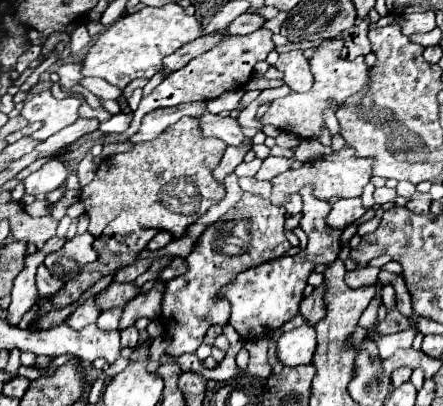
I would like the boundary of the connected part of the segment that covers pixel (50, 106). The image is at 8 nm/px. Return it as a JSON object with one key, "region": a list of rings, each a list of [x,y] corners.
{"region":[[[44,89],[44,91],[36,93],[22,107],[22,117],[28,123],[34,123],[34,121],[42,123],[42,127],[32,133],[32,139],[44,141],[50,135],[54,135],[56,131],[74,123],[78,119],[80,103],[82,103],[82,99],[72,97],[72,95],[68,95],[64,99],[56,99],[50,93],[50,89]]]}

